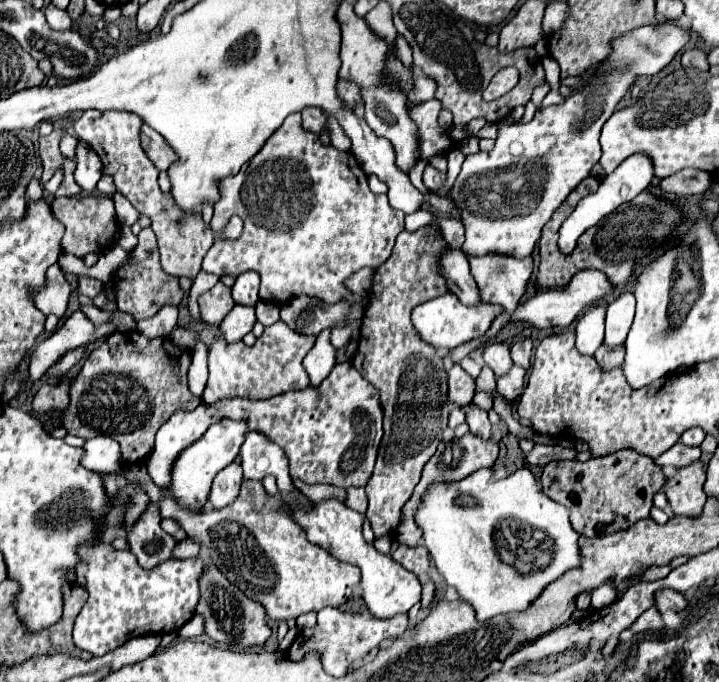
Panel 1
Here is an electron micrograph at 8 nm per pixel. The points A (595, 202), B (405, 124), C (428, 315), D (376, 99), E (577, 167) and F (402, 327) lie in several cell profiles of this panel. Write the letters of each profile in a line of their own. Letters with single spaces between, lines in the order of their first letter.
A
B D
C
E
F

